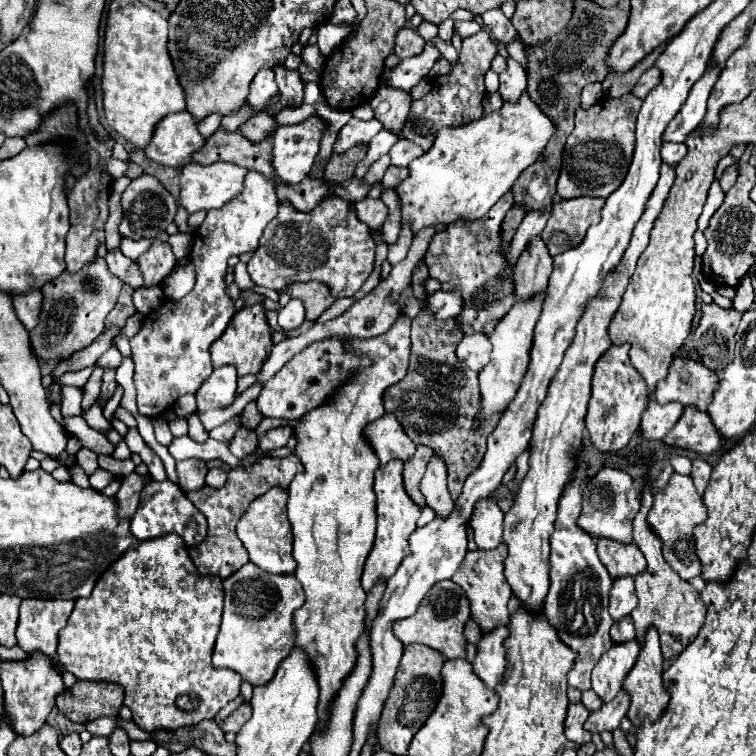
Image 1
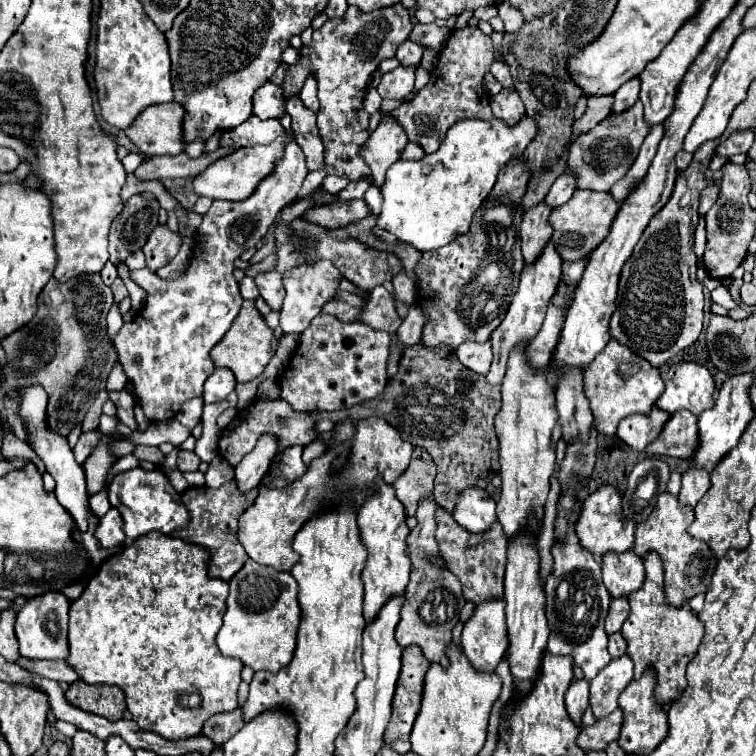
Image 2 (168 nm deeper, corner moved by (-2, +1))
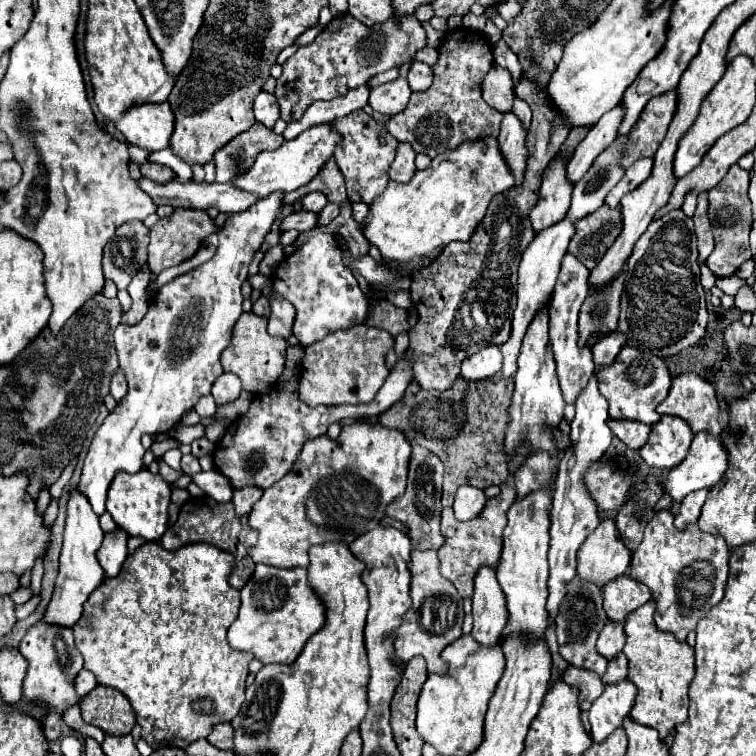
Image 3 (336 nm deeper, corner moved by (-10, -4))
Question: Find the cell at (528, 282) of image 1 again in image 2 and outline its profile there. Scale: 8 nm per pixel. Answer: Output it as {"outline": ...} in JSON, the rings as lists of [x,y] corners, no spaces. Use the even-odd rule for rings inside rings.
{"outline":[[[541,201],[539,205],[527,209],[523,215],[521,249],[523,249],[525,263],[533,263],[541,255],[545,247],[543,243],[551,239],[553,227],[549,223],[549,213],[551,213],[551,207],[547,207],[547,203]]]}

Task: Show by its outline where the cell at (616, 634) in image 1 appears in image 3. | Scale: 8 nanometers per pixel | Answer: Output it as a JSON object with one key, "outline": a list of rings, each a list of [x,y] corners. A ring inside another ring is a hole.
{"outline":[[[619,652],[607,666],[607,672],[603,676],[603,682],[605,684],[611,684],[611,682],[619,682],[627,676],[627,658],[623,652]]]}

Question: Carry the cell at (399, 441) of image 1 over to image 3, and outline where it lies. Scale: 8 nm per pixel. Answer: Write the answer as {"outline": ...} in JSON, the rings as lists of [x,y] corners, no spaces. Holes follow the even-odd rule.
{"outline":[[[351,424],[341,430],[341,436],[337,440],[329,440],[327,436],[311,440],[311,444],[303,446],[295,468],[291,468],[291,472],[283,480],[267,488],[259,502],[253,506],[249,514],[249,526],[255,528],[259,536],[257,544],[249,548],[249,556],[253,558],[253,562],[269,566],[307,568],[309,546],[333,540],[343,540],[351,544],[363,532],[375,528],[383,520],[387,504],[405,492],[409,460],[411,444],[407,442],[407,438],[401,432],[391,432],[391,428],[383,428],[381,424]]]}

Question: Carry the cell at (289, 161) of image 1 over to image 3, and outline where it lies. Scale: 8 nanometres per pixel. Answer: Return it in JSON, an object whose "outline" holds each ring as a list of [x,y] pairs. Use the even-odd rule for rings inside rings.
{"outline":[[[273,192],[267,198],[257,200],[249,210],[231,214],[225,220],[225,224],[217,230],[219,246],[217,246],[215,256],[209,262],[167,282],[159,290],[159,294],[153,296],[153,300],[149,304],[149,312],[145,314],[145,318],[139,324],[135,324],[135,326],[119,324],[115,328],[113,340],[115,340],[115,348],[117,348],[117,356],[119,356],[119,366],[129,382],[129,392],[117,404],[115,412],[111,412],[105,418],[105,422],[99,426],[99,430],[95,432],[95,438],[93,438],[87,458],[85,458],[83,474],[79,480],[79,488],[89,498],[93,512],[97,512],[97,516],[101,516],[105,512],[107,490],[109,490],[113,478],[119,472],[135,474],[143,468],[145,452],[141,452],[141,436],[143,434],[165,434],[171,428],[175,428],[181,422],[181,416],[185,412],[189,412],[199,402],[201,396],[209,394],[213,382],[223,374],[219,356],[231,344],[233,326],[239,320],[239,316],[243,314],[241,284],[247,280],[247,268],[249,268],[253,254],[259,250],[259,246],[263,244],[271,226],[277,222],[281,208],[285,206],[283,196],[285,196],[285,192]]]}

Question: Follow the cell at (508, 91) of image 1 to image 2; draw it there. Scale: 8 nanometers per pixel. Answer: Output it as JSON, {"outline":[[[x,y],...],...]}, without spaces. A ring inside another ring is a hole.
{"outline":[[[503,89],[499,95],[491,97],[491,109],[493,109],[493,115],[505,121],[507,125],[519,123],[519,119],[523,119],[525,115],[523,101],[513,89]]]}

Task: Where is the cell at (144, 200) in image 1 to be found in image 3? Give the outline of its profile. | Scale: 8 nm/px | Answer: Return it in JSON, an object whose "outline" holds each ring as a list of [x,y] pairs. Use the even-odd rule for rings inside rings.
{"outline":[[[141,220],[125,222],[117,228],[113,242],[105,248],[103,272],[119,290],[125,290],[137,270],[147,262],[149,228]]]}

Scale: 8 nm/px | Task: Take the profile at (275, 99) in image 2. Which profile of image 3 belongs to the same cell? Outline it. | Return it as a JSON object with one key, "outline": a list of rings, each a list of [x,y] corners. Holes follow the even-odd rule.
{"outline":[[[259,92],[255,96],[255,102],[253,102],[253,112],[255,112],[255,118],[265,124],[267,128],[273,128],[275,122],[281,118],[279,114],[279,104],[275,100],[273,94],[269,92]]]}

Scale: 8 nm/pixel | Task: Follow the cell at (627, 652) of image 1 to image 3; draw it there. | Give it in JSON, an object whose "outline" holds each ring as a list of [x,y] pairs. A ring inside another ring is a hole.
{"outline":[[[627,678],[617,684],[605,684],[603,694],[593,702],[589,710],[591,738],[595,742],[605,740],[615,728],[621,726],[623,716],[631,712],[635,696],[637,696],[637,686]]]}

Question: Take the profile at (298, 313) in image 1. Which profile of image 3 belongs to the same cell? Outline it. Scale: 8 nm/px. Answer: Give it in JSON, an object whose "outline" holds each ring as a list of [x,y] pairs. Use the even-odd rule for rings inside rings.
{"outline":[[[315,234],[307,244],[285,256],[273,274],[273,288],[277,294],[293,302],[297,310],[293,334],[303,346],[323,340],[323,336],[327,336],[327,332],[335,332],[335,328],[361,324],[369,308],[369,298],[361,294],[357,278],[343,264],[341,248],[331,234]]]}

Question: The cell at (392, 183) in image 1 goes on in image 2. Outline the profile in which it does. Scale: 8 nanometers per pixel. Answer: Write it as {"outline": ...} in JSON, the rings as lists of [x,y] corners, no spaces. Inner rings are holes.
{"outline":[[[373,185],[373,187],[369,187],[369,191],[363,195],[363,201],[365,201],[365,205],[367,205],[367,209],[369,209],[369,215],[377,215],[379,213],[379,209],[381,209],[381,195],[379,195],[379,189]]]}

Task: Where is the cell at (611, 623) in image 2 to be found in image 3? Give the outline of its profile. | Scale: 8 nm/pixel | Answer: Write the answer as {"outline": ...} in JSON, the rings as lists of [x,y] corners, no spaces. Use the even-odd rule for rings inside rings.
{"outline":[[[607,622],[603,632],[599,634],[599,640],[597,640],[599,654],[605,656],[607,660],[615,658],[623,650],[625,640],[627,640],[627,636],[623,630],[623,622]]]}

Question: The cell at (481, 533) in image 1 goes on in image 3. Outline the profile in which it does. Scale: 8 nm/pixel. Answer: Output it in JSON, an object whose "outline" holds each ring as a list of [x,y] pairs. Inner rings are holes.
{"outline":[[[461,486],[457,490],[455,504],[453,504],[455,518],[461,520],[461,522],[467,522],[467,520],[477,518],[483,512],[485,502],[487,502],[487,496],[485,496],[483,490],[473,488],[473,486]]]}

